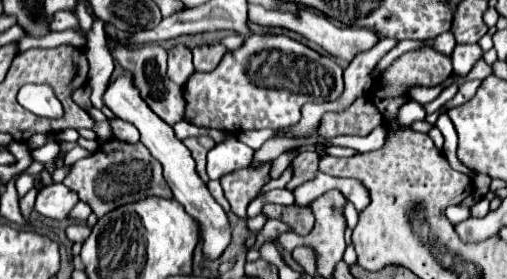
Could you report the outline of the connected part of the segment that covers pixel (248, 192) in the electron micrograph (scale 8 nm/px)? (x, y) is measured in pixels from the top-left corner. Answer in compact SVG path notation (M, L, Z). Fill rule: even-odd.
M266 162L260 168L246 168L246 170L238 170L232 174L222 176L222 188L226 194L226 200L230 202L230 210L246 220L246 208L248 204L258 196L260 188L270 180L270 162Z

